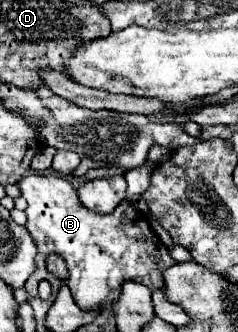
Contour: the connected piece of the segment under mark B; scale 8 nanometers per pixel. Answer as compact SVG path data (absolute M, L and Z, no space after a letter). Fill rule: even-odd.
M26 175L16 185L20 187L22 197L28 201L26 229L38 245L38 269L32 277L50 281L52 293L56 293L64 285L64 279L54 277L46 269L46 257L52 253L60 255L68 265L70 275L66 283L96 283L96 287L100 287L104 285L104 275L120 273L120 283L126 279L134 279L142 285L148 285L150 289L164 287L162 271L170 267L174 259L168 255L168 249L152 231L148 219L132 203L122 201L112 213L98 215L80 203L76 189L64 177Z

